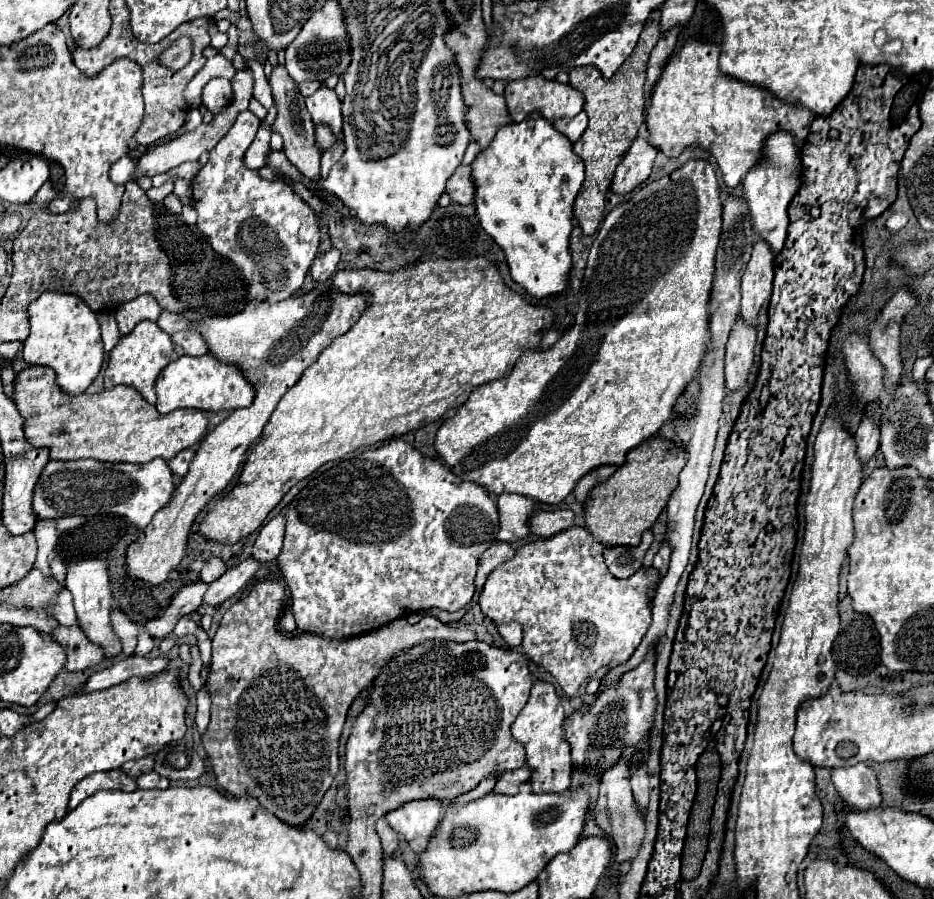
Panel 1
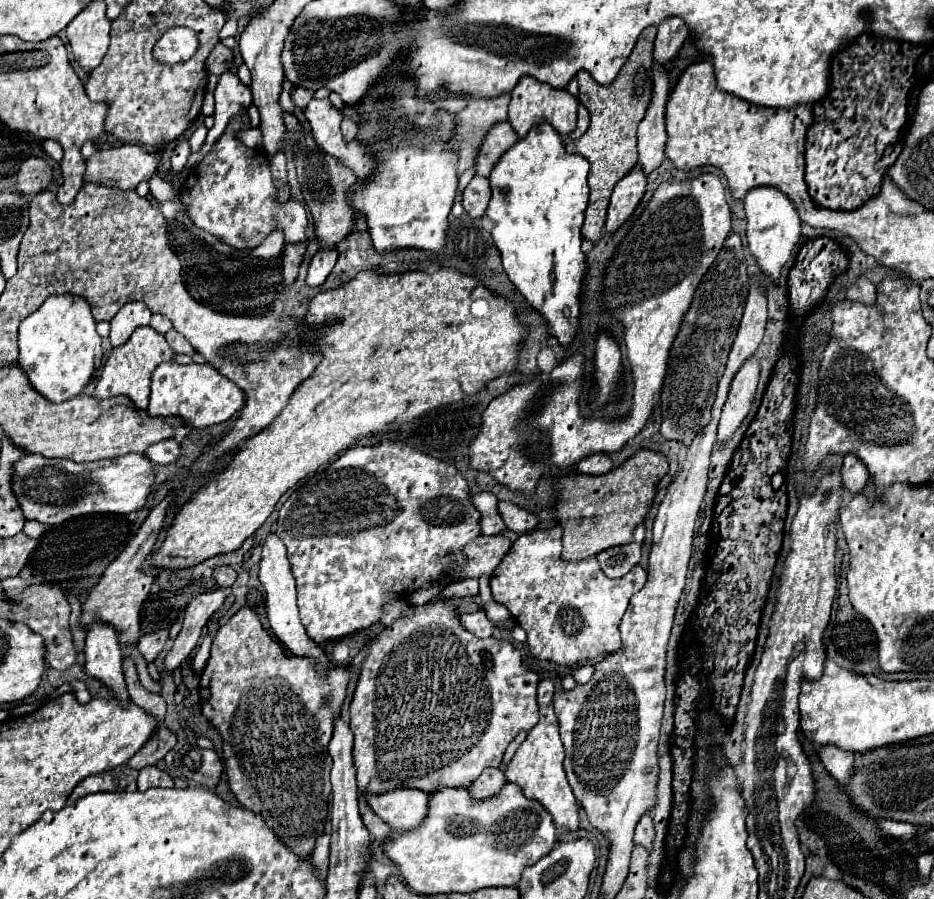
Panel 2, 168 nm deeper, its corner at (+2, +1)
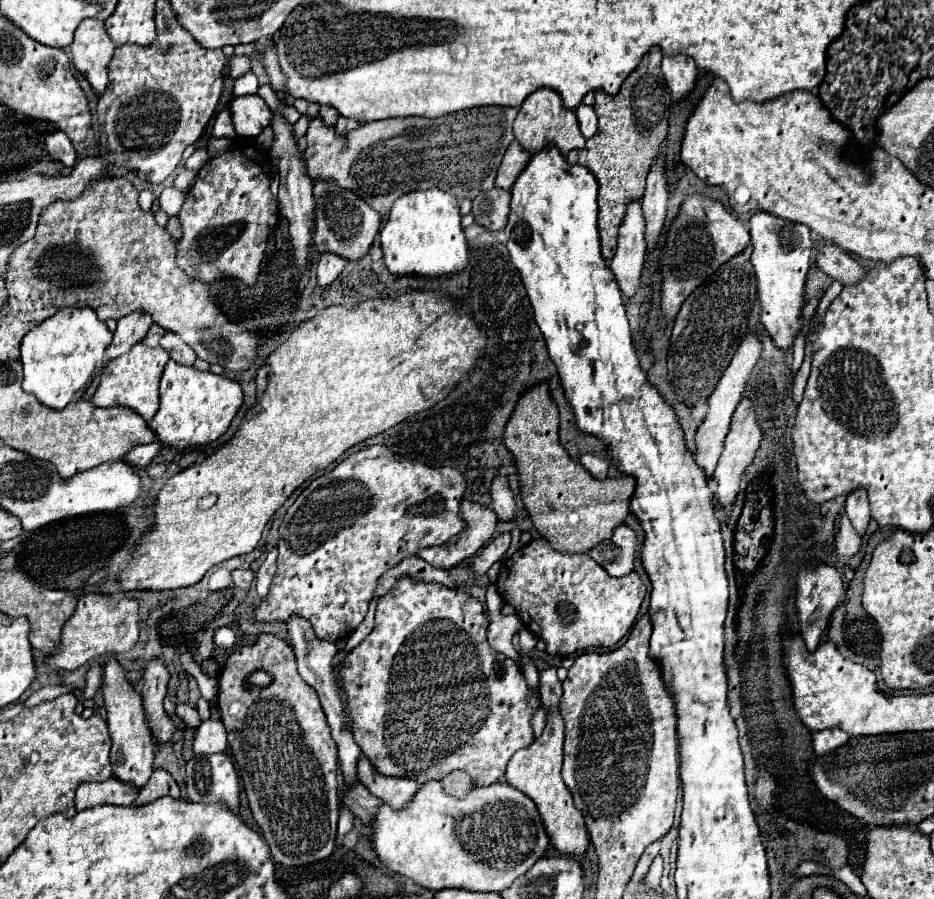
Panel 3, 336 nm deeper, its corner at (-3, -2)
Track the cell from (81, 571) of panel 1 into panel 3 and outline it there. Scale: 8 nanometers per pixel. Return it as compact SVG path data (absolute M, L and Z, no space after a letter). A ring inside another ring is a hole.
M109 660L103 666L103 698L105 698L105 708L107 708L107 724L109 724L109 734L111 734L111 758L113 758L113 774L115 778L123 782L133 782L137 788L143 788L147 778L153 772L153 758L155 758L155 746L153 738L149 732L149 726L145 722L145 712L143 712L143 698L133 686L127 682L125 672L117 660Z

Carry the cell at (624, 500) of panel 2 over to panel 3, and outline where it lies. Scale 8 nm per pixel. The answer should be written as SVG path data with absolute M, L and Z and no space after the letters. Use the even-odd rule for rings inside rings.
M547 384L533 386L511 416L503 440L513 452L525 508L537 532L561 554L587 554L599 542L609 540L615 526L621 526L629 514L635 490L633 476L597 480L579 462L573 462L559 444L557 408L549 398Z

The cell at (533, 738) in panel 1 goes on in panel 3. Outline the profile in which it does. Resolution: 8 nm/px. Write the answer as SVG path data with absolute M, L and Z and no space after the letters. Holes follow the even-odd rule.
M547 668L539 674L541 682L541 702L547 712L547 724L543 734L527 748L521 748L513 754L507 764L505 780L527 794L539 808L551 844L563 854L583 854L589 846L589 834L585 828L583 814L575 808L573 796L561 778L561 764L563 764L563 738L565 738L565 720L561 718L561 682L557 680L555 668Z

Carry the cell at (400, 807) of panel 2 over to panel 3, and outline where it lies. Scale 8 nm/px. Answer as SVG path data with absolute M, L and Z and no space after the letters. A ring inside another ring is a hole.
M361 756L357 766L359 782L381 802L389 804L393 810L403 810L421 788L417 782L411 782L409 778L383 778L381 774L375 774L375 768L371 762Z

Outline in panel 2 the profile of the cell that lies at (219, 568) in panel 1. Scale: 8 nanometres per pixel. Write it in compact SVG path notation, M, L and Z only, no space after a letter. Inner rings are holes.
M228 565L216 567L216 569L214 569L214 579L216 579L216 583L218 583L220 587L230 587L230 585L236 581L236 571L234 571L232 567L228 567Z

